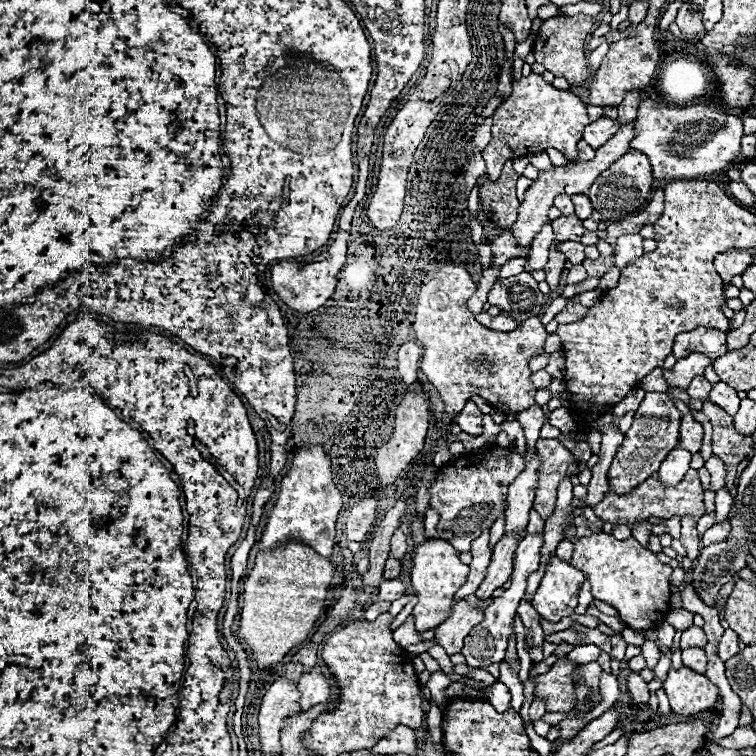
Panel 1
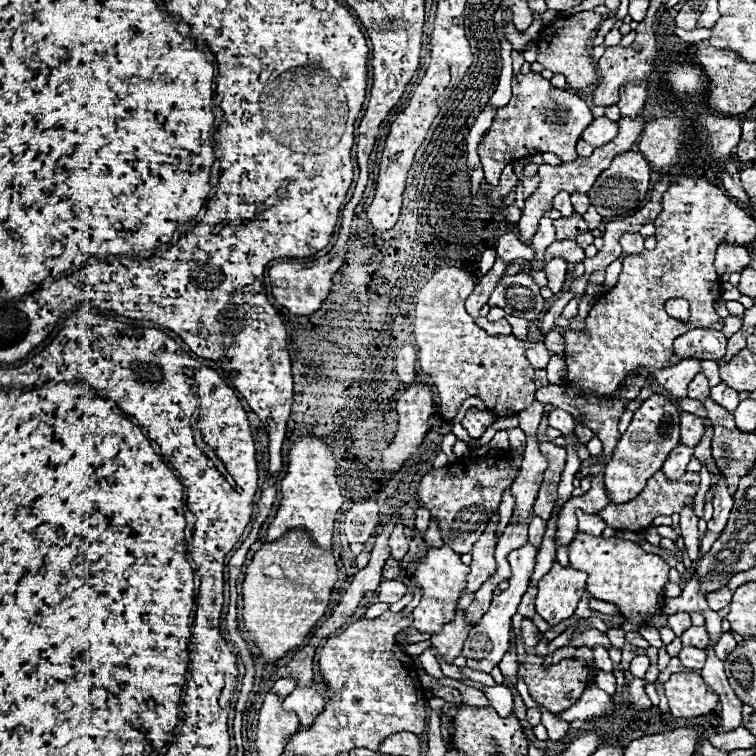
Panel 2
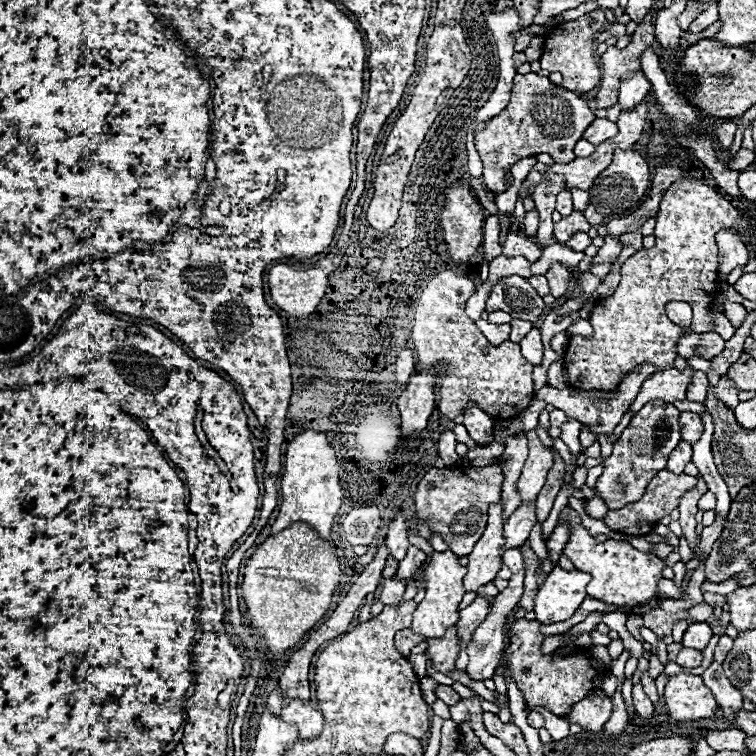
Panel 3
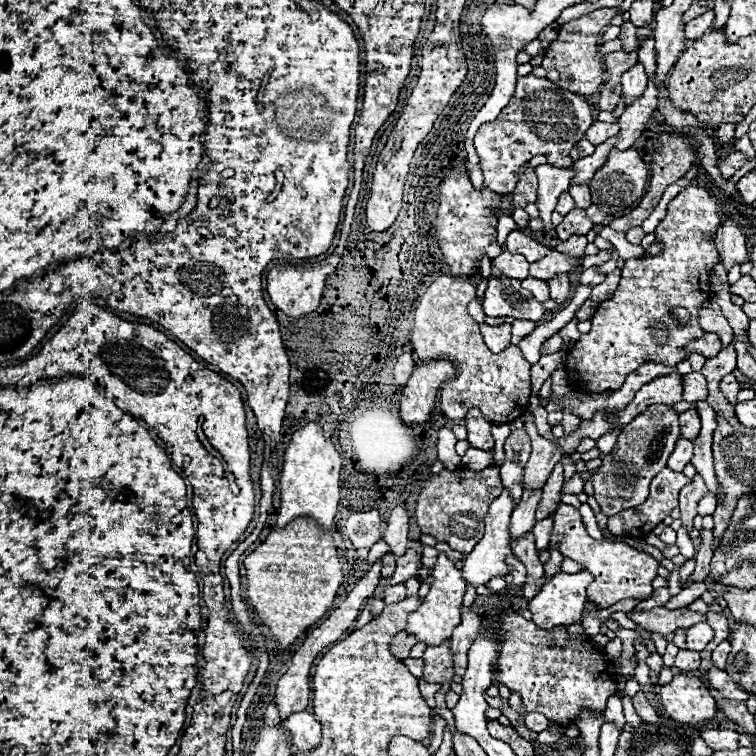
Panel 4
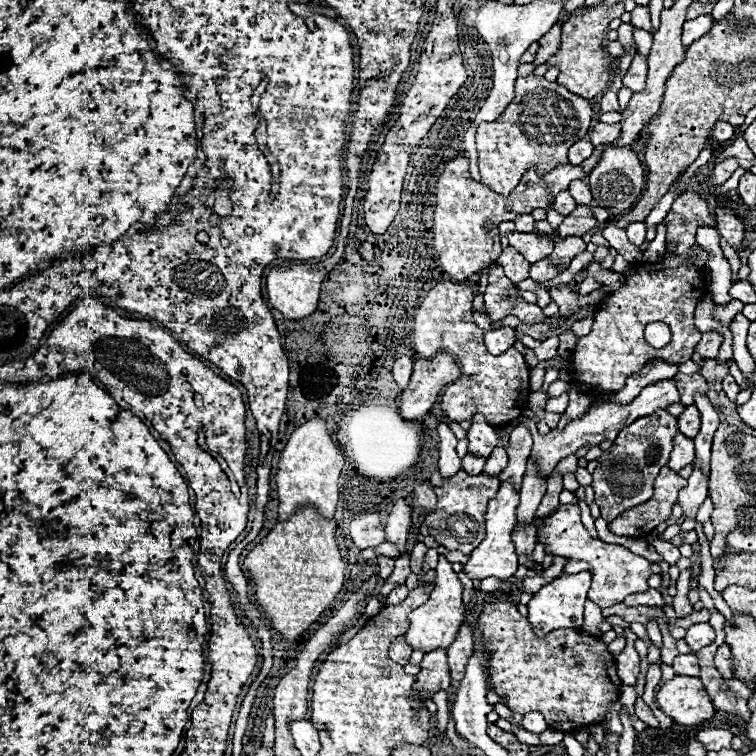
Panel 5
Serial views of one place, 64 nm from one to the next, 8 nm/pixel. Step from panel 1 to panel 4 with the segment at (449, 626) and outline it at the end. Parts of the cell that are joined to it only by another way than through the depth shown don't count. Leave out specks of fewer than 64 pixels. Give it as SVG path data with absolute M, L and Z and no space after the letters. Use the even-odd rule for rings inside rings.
M444 642L440 646L428 646L424 652L422 680L430 684L444 684L444 682L452 682L452 676L454 670L452 670L450 642Z

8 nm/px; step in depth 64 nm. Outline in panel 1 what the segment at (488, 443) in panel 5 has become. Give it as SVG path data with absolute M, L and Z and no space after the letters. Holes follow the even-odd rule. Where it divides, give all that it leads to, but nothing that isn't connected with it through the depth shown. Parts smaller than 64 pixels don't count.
M466 402L464 410L458 414L458 422L460 428L464 432L468 432L470 436L480 436L484 432L484 414L478 410L478 406L474 402Z

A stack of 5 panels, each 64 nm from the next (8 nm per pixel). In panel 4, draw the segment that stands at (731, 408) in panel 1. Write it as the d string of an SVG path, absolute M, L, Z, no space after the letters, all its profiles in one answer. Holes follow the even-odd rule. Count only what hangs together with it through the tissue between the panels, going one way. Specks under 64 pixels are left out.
M728 374L726 378L720 380L720 390L726 394L726 398L728 398L732 404L736 404L736 394L738 394L738 390L740 390L740 384L736 382L736 378L734 378L732 374Z

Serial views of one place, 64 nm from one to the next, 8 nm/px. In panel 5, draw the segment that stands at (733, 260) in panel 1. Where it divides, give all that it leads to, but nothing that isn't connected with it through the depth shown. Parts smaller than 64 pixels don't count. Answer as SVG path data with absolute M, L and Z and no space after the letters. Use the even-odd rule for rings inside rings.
M716 204L716 230L722 238L728 240L728 244L740 254L742 252L742 234L744 234L744 226L742 226L742 220L726 206L720 206Z

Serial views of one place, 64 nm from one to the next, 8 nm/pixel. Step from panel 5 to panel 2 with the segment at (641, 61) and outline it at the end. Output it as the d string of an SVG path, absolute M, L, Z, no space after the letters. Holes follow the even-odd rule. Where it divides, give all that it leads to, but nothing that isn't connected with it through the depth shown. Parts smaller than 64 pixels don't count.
M648 82L622 86L622 94L618 102L622 116L636 116L642 110L644 100L646 100L646 90L648 90Z

